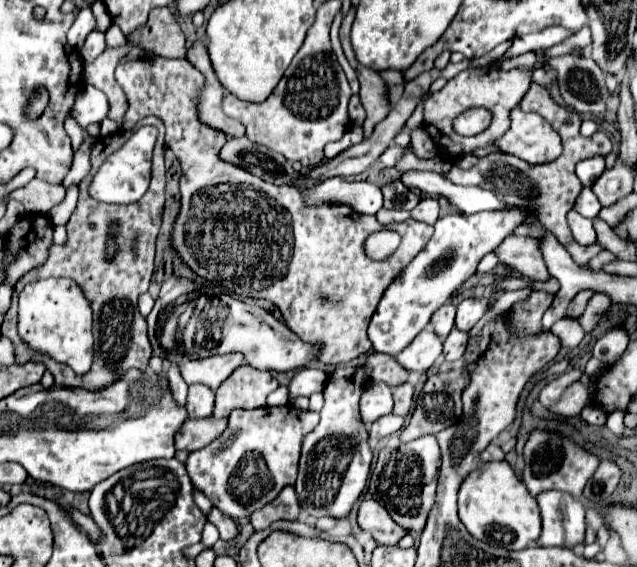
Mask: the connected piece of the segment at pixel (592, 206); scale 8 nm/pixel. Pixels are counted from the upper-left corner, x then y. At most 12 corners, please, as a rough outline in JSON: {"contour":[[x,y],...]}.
{"contour":[[584,187],[574,209],[592,219],[602,205],[592,189]]}

